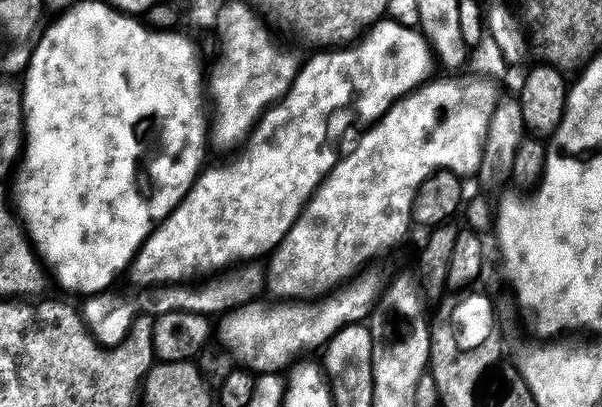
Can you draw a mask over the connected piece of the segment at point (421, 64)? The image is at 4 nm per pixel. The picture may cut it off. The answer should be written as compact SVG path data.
M392 17L381 19L359 42L347 49L344 47L330 47L317 50L315 55L315 62L322 67L324 63L326 70L340 71L341 77L344 78L341 79L344 88L348 93L355 94L355 100L351 104L354 108L355 118L357 120L362 119L366 121L365 123L379 121L382 117L386 117L386 113L399 99L433 82L434 76L437 74L437 72L435 73L437 64L434 62L434 51L428 40L419 30L411 31L410 28L395 23Z

